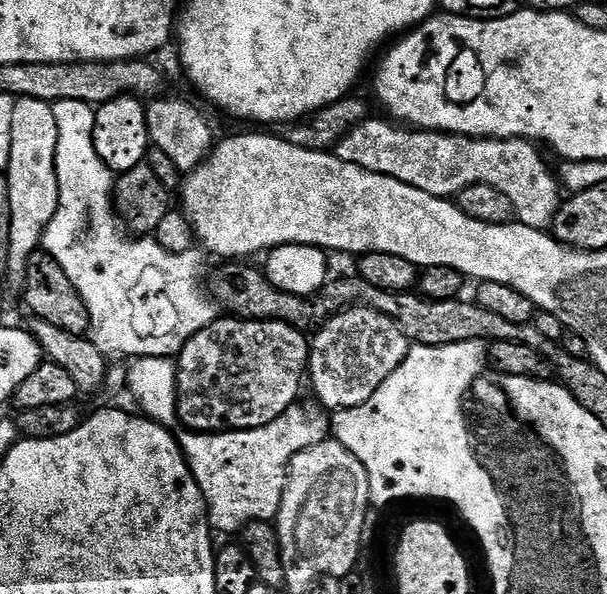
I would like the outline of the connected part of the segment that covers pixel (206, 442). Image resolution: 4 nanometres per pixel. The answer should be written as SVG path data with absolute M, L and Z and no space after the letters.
M300 404L292 405L283 415L279 415L279 419L275 419L275 423L267 423L267 427L230 429L223 433L181 431L176 434L183 455L203 491L203 499L209 509L210 526L218 534L221 532L237 535L252 521L273 521L276 518L283 503L283 491L291 459L299 451L323 443L331 433L331 417L324 408L316 407L317 409L309 410L301 408Z

